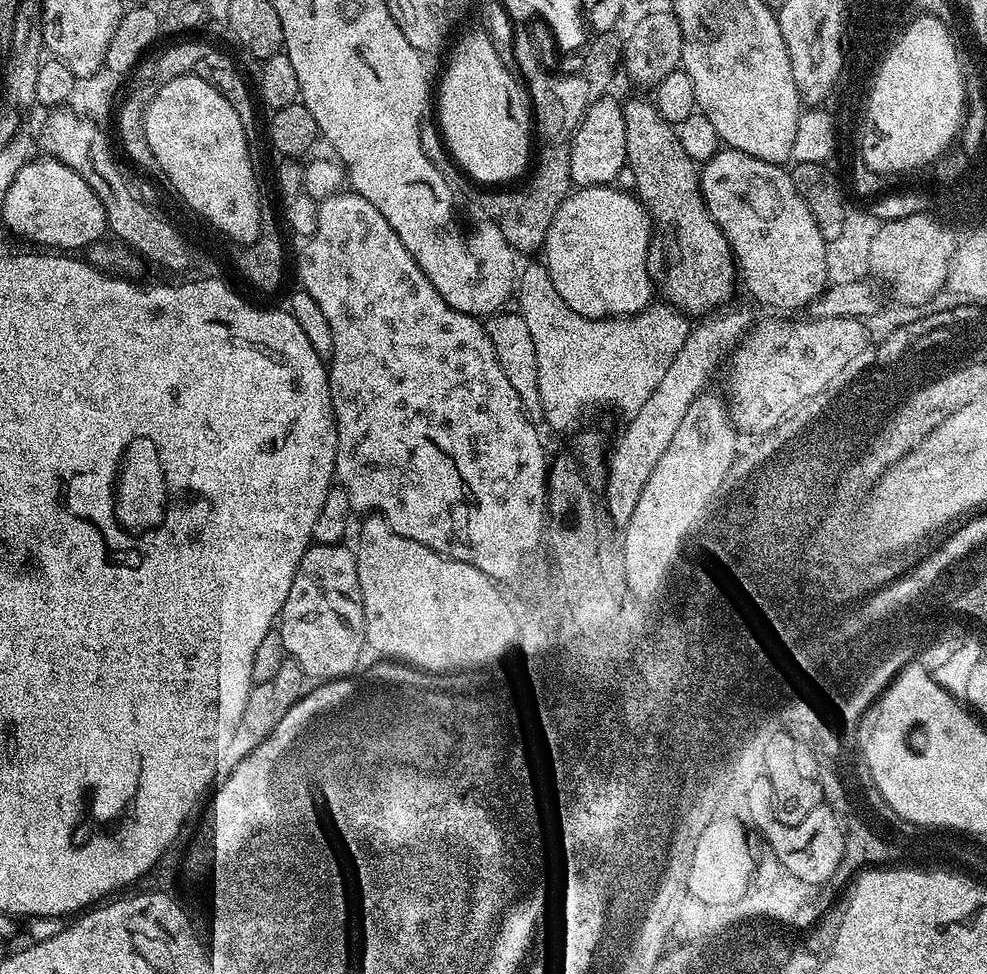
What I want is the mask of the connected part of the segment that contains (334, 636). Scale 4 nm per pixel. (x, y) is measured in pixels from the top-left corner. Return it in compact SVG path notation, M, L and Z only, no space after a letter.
M313 543L302 554L302 562L296 564L294 582L290 582L290 594L286 594L286 602L280 611L278 629L282 636L285 653L298 666L302 666L305 677L313 681L323 682L336 677L351 677L356 668L356 659L360 656L360 648L365 647L363 630L363 602L358 586L358 568L356 553L347 543L318 544Z

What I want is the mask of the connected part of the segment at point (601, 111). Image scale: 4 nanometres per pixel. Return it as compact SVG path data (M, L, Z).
M612 94L593 99L572 139L569 181L581 188L612 186L627 163L623 103L619 99L616 101Z

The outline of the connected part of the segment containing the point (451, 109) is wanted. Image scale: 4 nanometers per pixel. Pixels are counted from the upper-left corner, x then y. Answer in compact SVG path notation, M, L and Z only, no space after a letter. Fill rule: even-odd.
M479 30L459 33L460 41L451 45L448 65L440 76L440 93L435 93L434 108L438 117L438 131L452 159L473 181L482 186L504 186L507 180L516 180L529 171L534 156L534 112L520 97L513 69L502 66L502 58L494 50L494 42Z

